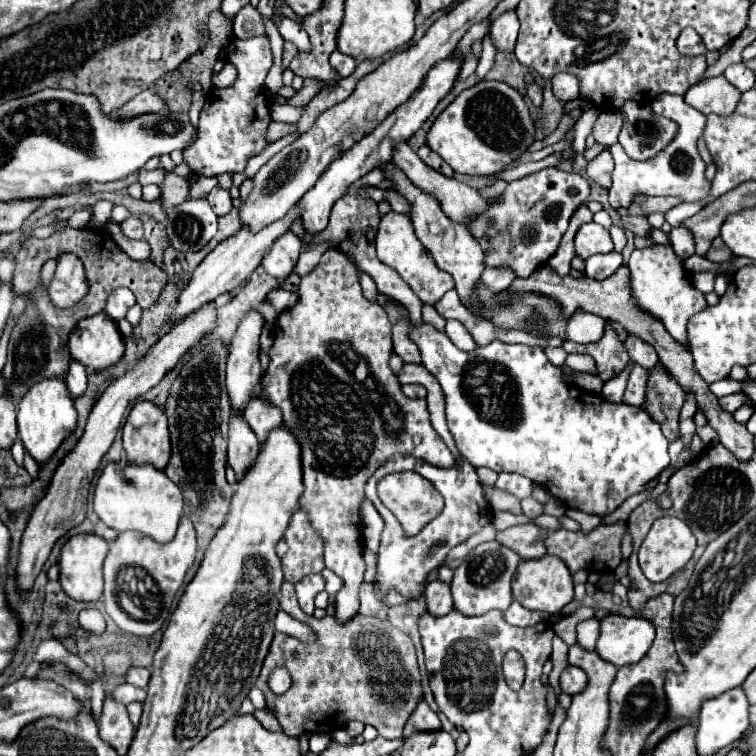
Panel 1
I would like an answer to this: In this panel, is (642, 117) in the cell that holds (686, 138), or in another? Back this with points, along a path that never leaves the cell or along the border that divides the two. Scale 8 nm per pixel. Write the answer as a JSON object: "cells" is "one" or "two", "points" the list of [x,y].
{"cells":"two","points":[[641,161],[648,161],[655,157],[657,153],[663,151],[673,141],[678,131],[677,123],[672,119],[653,113],[650,105]]}

